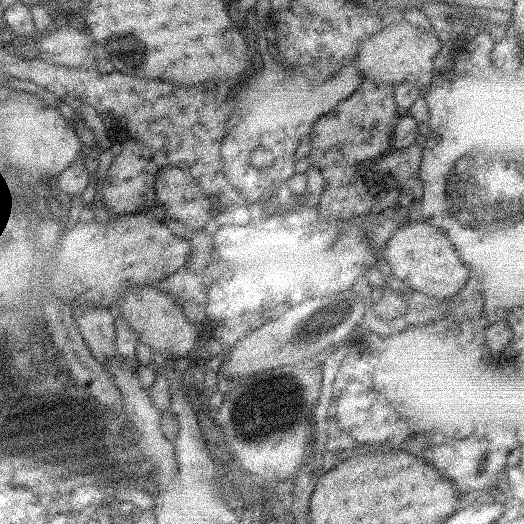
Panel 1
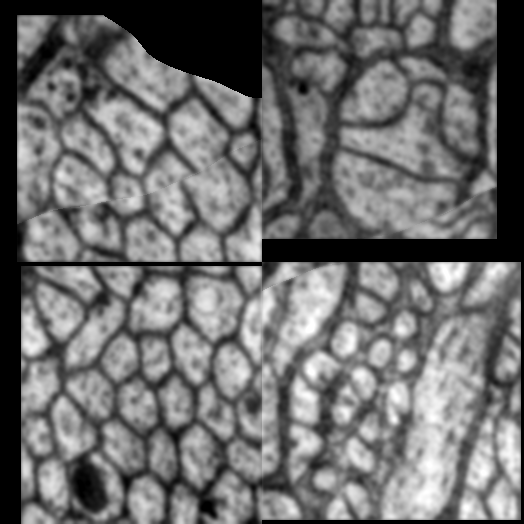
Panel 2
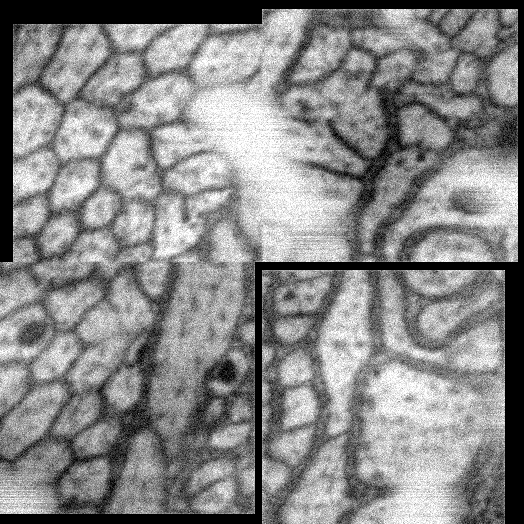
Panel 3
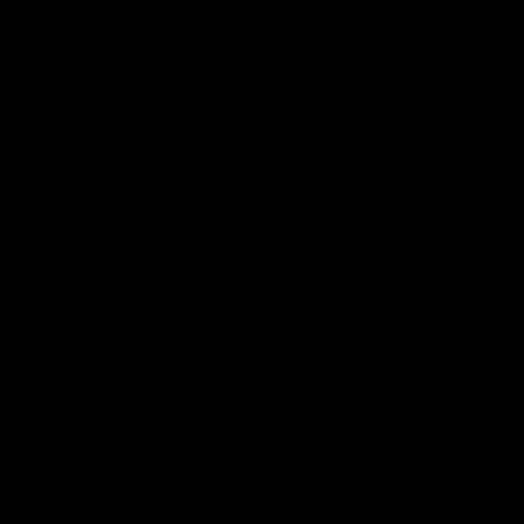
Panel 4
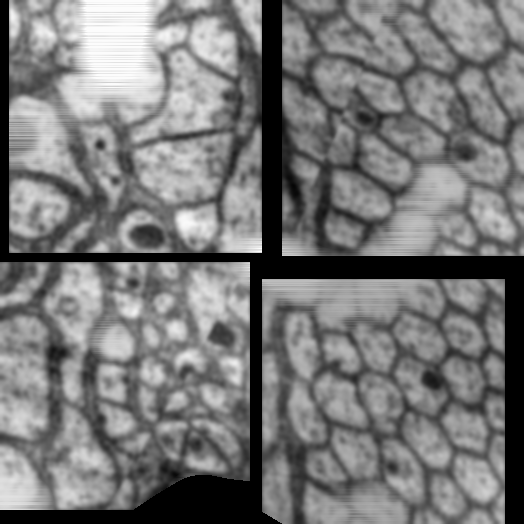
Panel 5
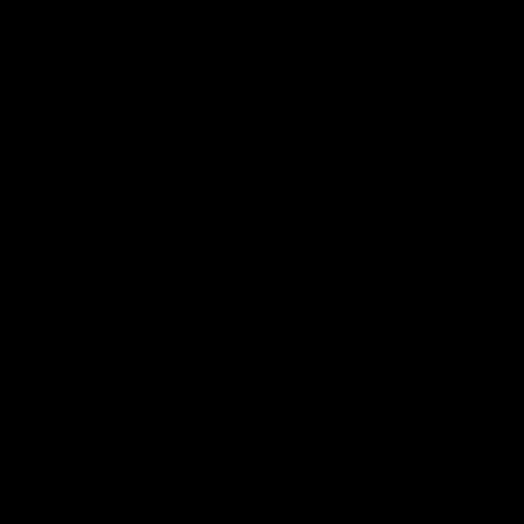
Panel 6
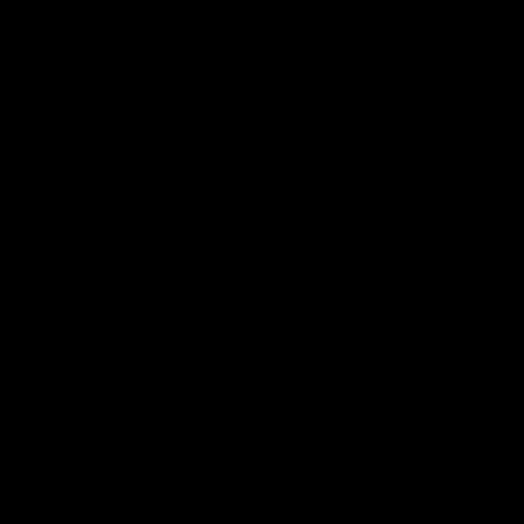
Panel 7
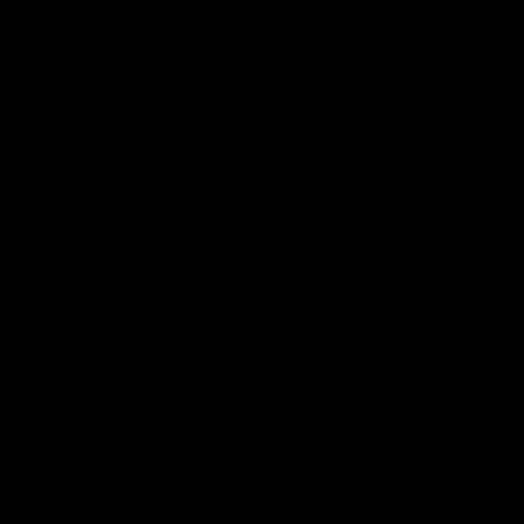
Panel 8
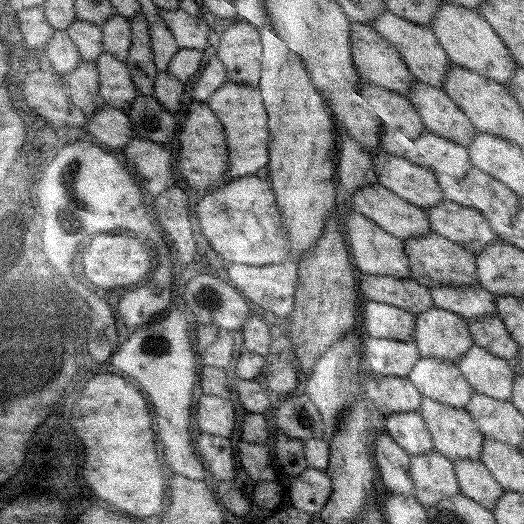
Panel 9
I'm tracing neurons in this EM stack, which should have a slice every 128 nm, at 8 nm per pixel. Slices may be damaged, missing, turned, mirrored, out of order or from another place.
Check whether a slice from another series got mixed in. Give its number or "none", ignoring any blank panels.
1

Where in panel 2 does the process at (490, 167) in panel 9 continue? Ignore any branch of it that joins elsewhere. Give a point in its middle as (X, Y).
(252, 252)

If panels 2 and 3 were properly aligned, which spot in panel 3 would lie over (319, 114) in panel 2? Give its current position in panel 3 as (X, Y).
(409, 163)

